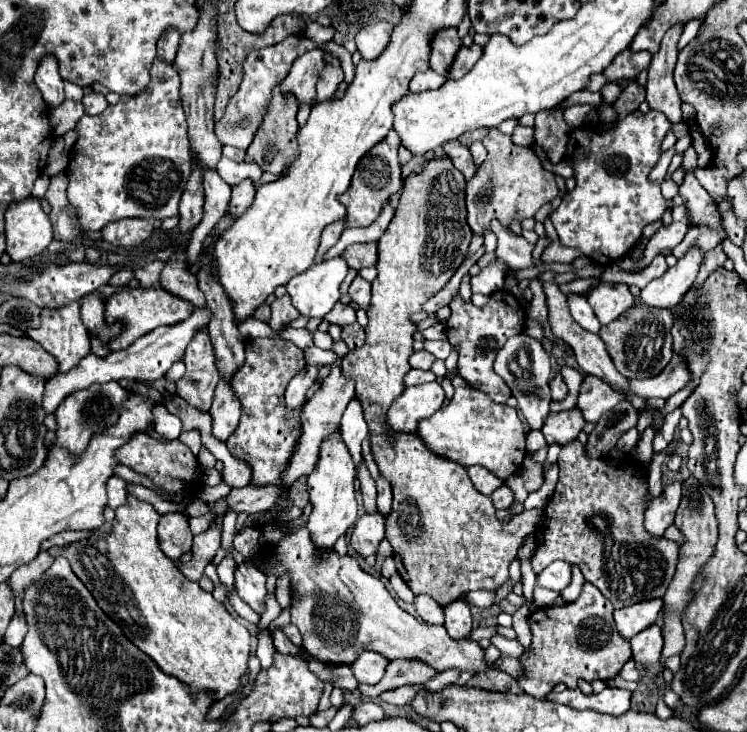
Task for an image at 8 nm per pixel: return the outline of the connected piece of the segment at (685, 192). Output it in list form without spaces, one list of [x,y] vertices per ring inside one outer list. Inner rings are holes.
[[[688,173],[684,177],[684,183],[680,185],[680,197],[686,199],[690,225],[706,225],[714,229],[720,227],[722,219],[718,213],[718,205],[712,201],[708,191],[698,183],[694,173]]]

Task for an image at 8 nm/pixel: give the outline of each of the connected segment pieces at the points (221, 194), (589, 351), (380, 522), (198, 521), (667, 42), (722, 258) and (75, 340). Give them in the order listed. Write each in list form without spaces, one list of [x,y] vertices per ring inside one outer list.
[[[202,167],[202,185],[204,185],[204,217],[194,229],[194,235],[188,245],[200,245],[210,235],[214,225],[224,217],[230,203],[230,185],[218,175],[216,169]]]
[[[542,281],[542,289],[544,289],[544,293],[546,293],[546,303],[548,303],[548,323],[550,323],[550,329],[552,329],[552,333],[554,333],[558,339],[566,341],[566,343],[574,349],[576,361],[578,361],[578,365],[580,365],[580,371],[586,373],[586,375],[596,375],[596,377],[606,379],[612,387],[622,389],[622,391],[626,393],[626,399],[632,401],[640,411],[644,411],[644,409],[646,409],[646,401],[640,399],[640,397],[636,397],[636,395],[630,395],[630,391],[628,391],[628,379],[616,371],[616,367],[614,367],[610,355],[606,353],[606,347],[604,347],[602,339],[600,339],[598,335],[594,335],[594,333],[582,329],[582,327],[572,319],[568,307],[566,307],[566,295],[560,291],[558,283],[554,283],[554,281]]]
[[[380,513],[362,515],[354,525],[350,545],[356,553],[368,557],[378,551],[378,543],[382,541],[382,537],[384,537],[384,517]]]
[[[210,511],[210,515],[204,515],[204,517],[192,517],[190,519],[190,531],[192,531],[192,535],[198,535],[198,533],[202,533],[202,531],[206,531],[208,529],[208,521],[214,517],[214,513]]]
[[[676,23],[670,27],[662,39],[658,53],[652,55],[652,63],[648,69],[646,83],[646,101],[650,109],[668,113],[672,123],[682,121],[682,99],[672,79],[672,71],[678,57],[678,39],[684,31],[684,23]]]
[[[720,243],[718,247],[714,247],[712,251],[708,251],[706,257],[704,257],[704,263],[702,263],[702,267],[700,267],[700,273],[698,273],[696,283],[702,283],[712,271],[724,267],[726,259],[728,259],[728,257],[726,257],[726,253],[724,253],[724,249],[722,249],[722,243]]]
[[[68,303],[60,309],[42,309],[42,323],[28,331],[28,337],[52,353],[60,371],[70,371],[78,359],[90,353],[88,329],[80,319],[80,303]]]

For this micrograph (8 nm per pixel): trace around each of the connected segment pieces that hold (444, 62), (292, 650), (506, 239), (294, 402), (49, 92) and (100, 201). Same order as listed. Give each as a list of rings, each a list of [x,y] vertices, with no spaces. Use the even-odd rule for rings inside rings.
[[[442,31],[442,35],[438,35],[438,39],[434,39],[434,53],[430,55],[430,67],[448,77],[448,71],[454,63],[454,57],[458,55],[462,47],[462,39],[458,37],[458,31]]]
[[[276,629],[272,633],[272,637],[274,637],[274,645],[276,645],[278,653],[282,653],[282,655],[300,655],[300,649],[296,645],[292,645],[292,641],[282,633],[282,629]]]
[[[498,221],[492,223],[492,233],[498,237],[496,255],[500,259],[504,259],[508,267],[516,267],[516,269],[530,269],[530,267],[534,267],[532,245],[524,237],[514,235],[510,229],[502,227]]]
[[[304,367],[288,385],[286,389],[286,407],[290,411],[300,411],[306,405],[306,389],[318,377],[318,367]]]
[[[44,55],[40,59],[40,67],[36,69],[34,83],[50,107],[56,107],[64,101],[64,85],[58,73],[58,59],[54,55]]]
[[[156,57],[150,71],[150,83],[140,95],[132,97],[130,101],[108,105],[100,115],[84,115],[78,121],[78,139],[72,149],[66,175],[70,181],[68,203],[76,209],[78,223],[84,231],[100,231],[106,223],[124,217],[164,219],[178,215],[178,203],[192,171],[186,115],[178,97],[178,89],[180,77],[174,65]]]

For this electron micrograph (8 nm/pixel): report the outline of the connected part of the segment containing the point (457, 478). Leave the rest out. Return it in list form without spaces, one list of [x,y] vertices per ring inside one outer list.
[[[446,155],[428,159],[420,173],[406,177],[396,215],[378,241],[378,277],[372,281],[372,305],[368,309],[366,343],[342,359],[342,375],[356,383],[356,397],[364,409],[364,419],[370,429],[372,455],[378,463],[380,475],[390,481],[394,491],[392,513],[386,519],[386,537],[394,547],[398,573],[414,593],[428,593],[442,607],[466,591],[502,587],[508,581],[508,567],[514,561],[522,539],[536,531],[536,525],[542,517],[542,509],[530,509],[514,515],[508,525],[502,525],[502,521],[496,517],[494,505],[486,495],[476,491],[468,471],[462,465],[430,451],[418,433],[392,431],[386,419],[390,405],[404,391],[406,373],[412,369],[408,359],[414,353],[412,345],[418,325],[410,319],[410,315],[420,313],[422,305],[450,281],[450,277],[460,267],[464,253],[468,251],[472,231],[466,223],[464,189],[466,179]]]

